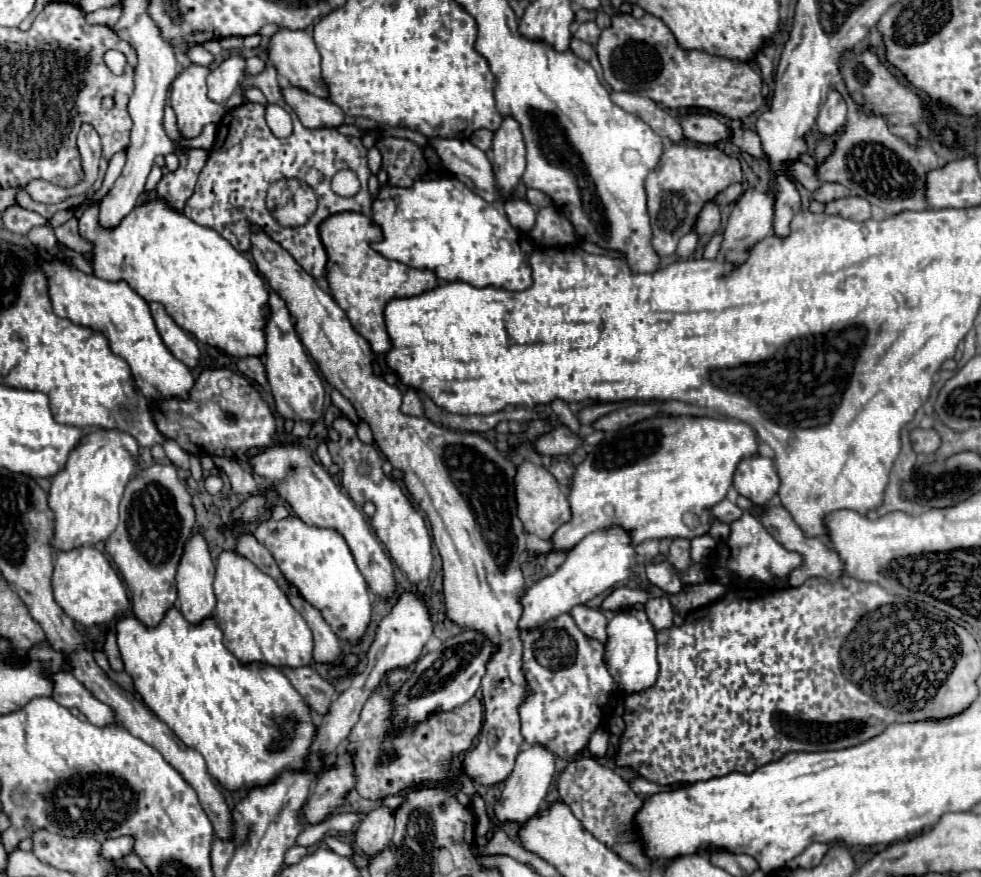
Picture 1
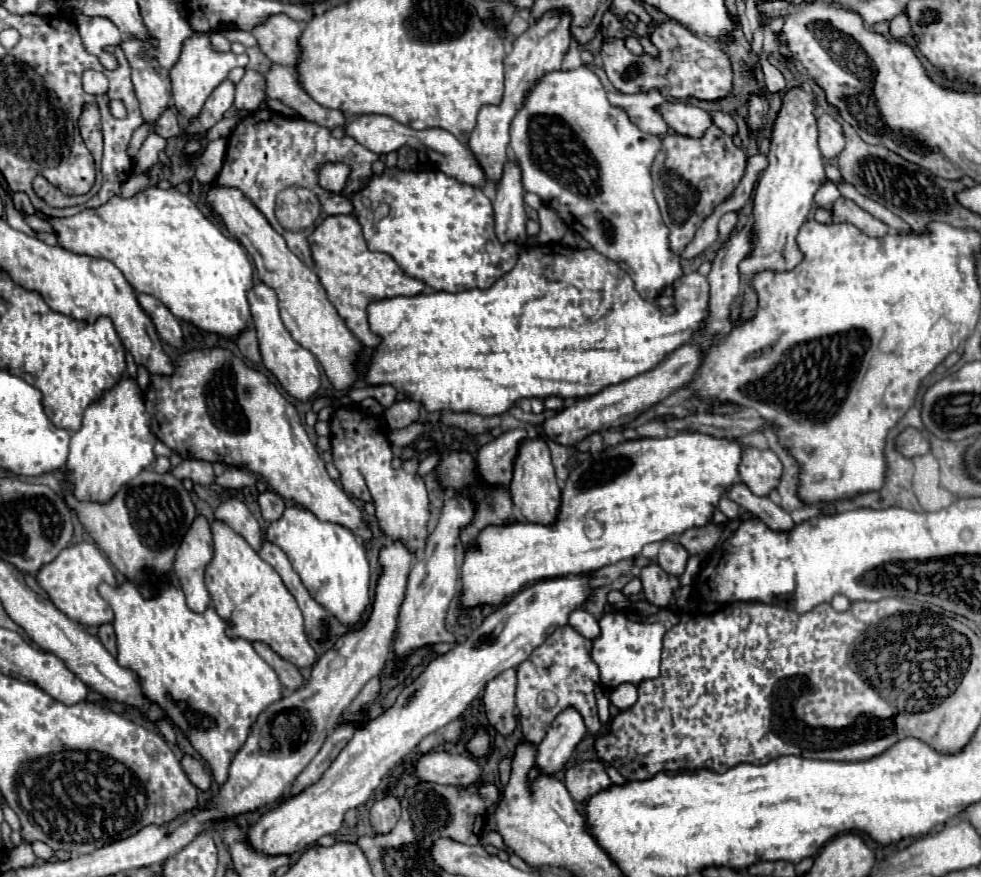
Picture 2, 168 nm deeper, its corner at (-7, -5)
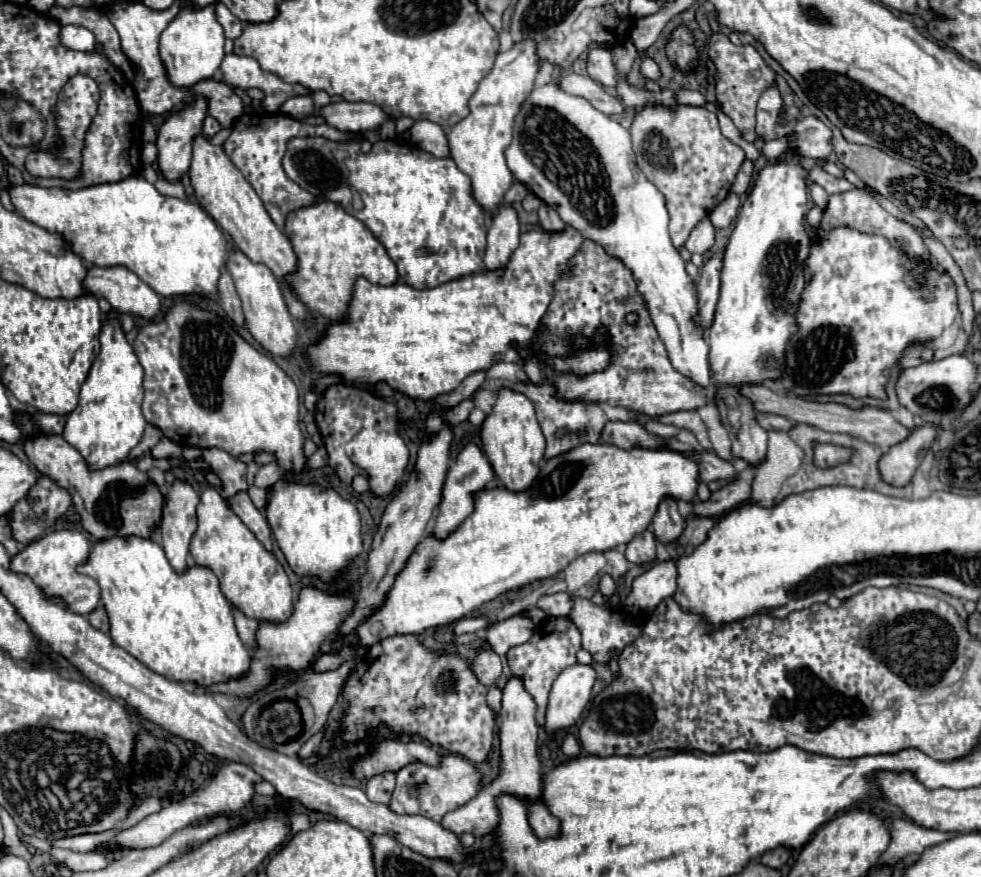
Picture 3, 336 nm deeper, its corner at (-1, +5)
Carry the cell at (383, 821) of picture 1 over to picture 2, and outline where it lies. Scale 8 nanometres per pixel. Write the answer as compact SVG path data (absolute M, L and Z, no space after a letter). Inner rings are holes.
M387 793L383 799L375 801L371 811L369 811L369 819L371 819L371 827L375 833L387 833L391 831L391 827L395 827L395 823L399 821L401 815L401 807L399 807L399 799L391 793Z

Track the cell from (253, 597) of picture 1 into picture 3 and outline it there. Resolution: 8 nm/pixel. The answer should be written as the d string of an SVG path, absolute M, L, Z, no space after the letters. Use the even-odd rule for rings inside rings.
M215 487L203 489L201 503L197 507L197 519L199 525L189 551L195 565L207 567L215 573L221 593L235 609L245 613L245 617L269 623L285 621L293 613L293 597L281 563L269 551L265 551L265 547L243 525L243 521L231 509L227 509Z

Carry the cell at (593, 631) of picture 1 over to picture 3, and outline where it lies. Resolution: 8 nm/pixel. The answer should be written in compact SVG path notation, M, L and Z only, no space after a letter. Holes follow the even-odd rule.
M555 593L555 595L545 595L537 601L537 607L543 609L551 617L567 617L573 609L573 599L569 593Z

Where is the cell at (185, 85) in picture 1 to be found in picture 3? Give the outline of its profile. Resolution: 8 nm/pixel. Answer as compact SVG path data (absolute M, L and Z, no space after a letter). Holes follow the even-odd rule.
M213 5L205 9L183 9L177 19L169 23L169 27L161 33L159 55L169 73L169 81L181 89L189 89L189 85L197 85L197 81L205 81L205 77L213 77L225 59L223 51L223 27L215 19Z

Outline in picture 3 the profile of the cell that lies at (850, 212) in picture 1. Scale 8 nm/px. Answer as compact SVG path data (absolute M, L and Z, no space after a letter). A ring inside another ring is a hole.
M853 189L853 191L847 191L847 193L831 195L821 225L823 225L823 229L833 229L833 227L839 227L839 225L847 225L847 227L853 227L861 233L873 233L873 235L883 235L887 239L895 239L895 243L899 243L899 247L903 251L907 251L911 257L921 257L925 263L931 263L929 253L927 253L927 249L921 241L921 235L909 223L899 221L897 217L893 217L885 209L881 209L863 189Z

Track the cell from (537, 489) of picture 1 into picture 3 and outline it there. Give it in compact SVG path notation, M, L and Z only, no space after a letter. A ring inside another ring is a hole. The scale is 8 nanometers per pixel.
M509 389L499 391L493 413L487 415L483 423L481 439L483 439L485 455L491 461L491 467L495 469L505 489L521 493L537 481L537 473L541 471L539 463L545 453L545 437L537 423L535 409L523 393L515 393Z

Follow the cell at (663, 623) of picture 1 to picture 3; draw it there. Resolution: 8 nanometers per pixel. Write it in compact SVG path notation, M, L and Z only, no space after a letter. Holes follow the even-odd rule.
M643 531L641 535L633 537L627 543L625 557L633 565L647 565L647 563L655 561L655 537L653 537L653 533L651 531Z

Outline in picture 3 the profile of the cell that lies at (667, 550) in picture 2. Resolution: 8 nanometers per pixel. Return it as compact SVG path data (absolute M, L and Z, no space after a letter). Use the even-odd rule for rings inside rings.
M665 499L659 505L659 511L651 523L651 531L655 539L663 545L669 545L683 533L683 529L685 529L685 519L677 511L677 501Z

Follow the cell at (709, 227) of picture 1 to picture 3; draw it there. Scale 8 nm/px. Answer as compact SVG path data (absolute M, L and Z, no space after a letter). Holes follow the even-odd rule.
M729 193L729 195L725 197L725 201L721 201L721 203L713 209L713 213L709 213L711 223L713 223L715 227L729 227L731 221L737 217L739 205L741 205L739 197L737 197L735 193Z

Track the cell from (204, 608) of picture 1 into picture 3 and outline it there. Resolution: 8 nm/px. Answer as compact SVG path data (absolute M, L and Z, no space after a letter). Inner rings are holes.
M175 481L167 493L167 503L163 507L161 541L171 567L177 573L189 569L189 545L193 533L197 531L197 509L199 495L187 481Z

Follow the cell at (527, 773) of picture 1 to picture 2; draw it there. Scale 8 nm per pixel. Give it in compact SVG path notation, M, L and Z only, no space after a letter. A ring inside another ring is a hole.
M573 707L563 709L553 719L545 739L539 743L539 751L537 751L539 767L531 771L531 777L535 777L539 771L551 775L563 769L573 749L577 747L577 743L585 737L585 733L587 733L587 727L581 713Z

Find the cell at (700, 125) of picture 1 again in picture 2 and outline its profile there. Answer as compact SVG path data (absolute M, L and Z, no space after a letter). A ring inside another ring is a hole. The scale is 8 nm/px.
M665 101L657 107L657 111L663 115L667 127L671 127L679 135L699 137L707 127L711 125L711 115L695 105L681 103L681 101Z

